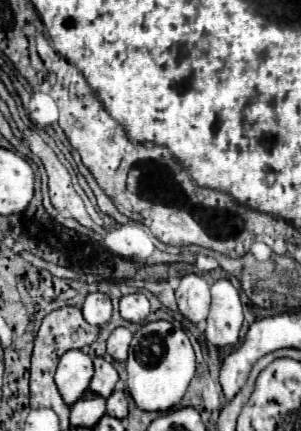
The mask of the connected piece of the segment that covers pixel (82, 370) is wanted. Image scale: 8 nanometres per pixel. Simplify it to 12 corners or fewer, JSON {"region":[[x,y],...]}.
{"region":[[68,350],[56,368],[56,386],[74,404],[92,380],[92,358]]}

